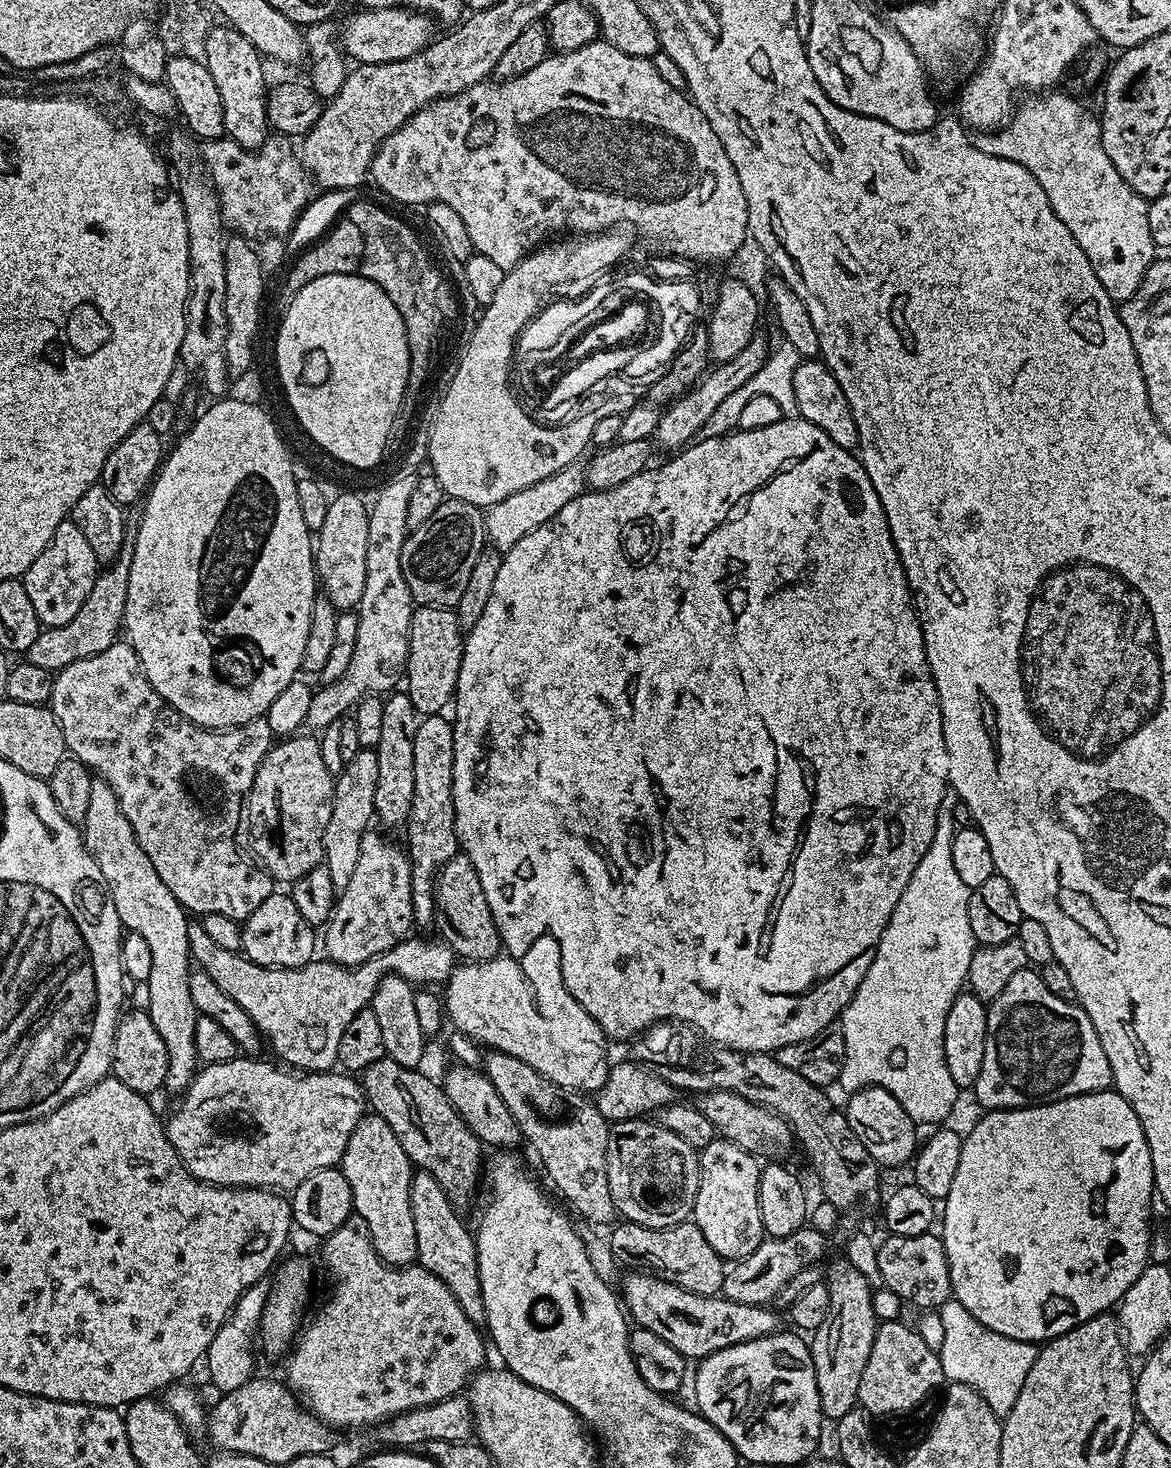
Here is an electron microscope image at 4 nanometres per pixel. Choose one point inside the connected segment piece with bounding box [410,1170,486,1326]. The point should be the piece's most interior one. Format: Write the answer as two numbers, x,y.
446,1247

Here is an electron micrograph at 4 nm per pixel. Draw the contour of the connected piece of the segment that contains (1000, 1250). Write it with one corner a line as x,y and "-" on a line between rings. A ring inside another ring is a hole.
1105,1090
1078,1094
1049,1104
1031,1104
1028,1108
997,1108
985,1111
974,1130
964,1137
958,1171
954,1173
950,1194
942,1202
942,1239
950,1266
952,1299
960,1302
982,1326
989,1327
1006,1338
1020,1339
1035,1345
1066,1334
1066,1330
1074,1330
1074,1326
1090,1318
1105,1315
1119,1305
1126,1290
1130,1290
1130,1286
1138,1282
1138,1274
1142,1274
1142,1270
1150,1263
1148,1251
1154,1235
1152,1200
1154,1204
1155,1191
1154,1166
1142,1122
1138,1122
1134,1106
1130,1106
1130,1102
1126,1102
1120,1092

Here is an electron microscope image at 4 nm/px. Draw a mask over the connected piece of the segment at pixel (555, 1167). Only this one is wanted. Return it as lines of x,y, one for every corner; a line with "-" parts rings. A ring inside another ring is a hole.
489,1051
485,1055
482,1071
490,1078
490,1082
494,1082
494,1090
498,1090
502,1102
510,1106
510,1114
514,1114
514,1122
518,1122
521,1137
526,1144
528,1140
529,1146
536,1151
536,1156
540,1159
545,1174
552,1179
553,1186
568,1199
567,1207
577,1217
580,1215
581,1221
593,1226
608,1223
611,1225
617,1219
618,1213
614,1198
610,1198
610,1182
606,1178
606,1146
610,1122
599,1112
595,1103
579,1091
550,1082
542,1074
538,1074
534,1066
526,1066
522,1058
514,1058
514,1054

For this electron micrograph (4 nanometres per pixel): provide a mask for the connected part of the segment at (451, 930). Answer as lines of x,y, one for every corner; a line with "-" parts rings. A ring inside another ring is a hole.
457,854
450,858
450,862
443,864
436,875
436,914
440,924
439,935
461,961
492,960
501,955
498,926
494,922
494,914
490,914
478,870
474,870
474,862
470,862
468,856

